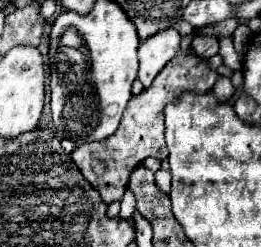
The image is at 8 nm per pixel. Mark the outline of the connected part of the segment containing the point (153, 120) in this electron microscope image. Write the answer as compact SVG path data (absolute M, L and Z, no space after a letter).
M178 52L176 58L168 62L164 70L154 78L150 88L144 88L140 94L130 98L126 112L122 116L122 122L110 138L102 142L92 142L92 144L88 142L84 146L78 146L70 154L74 164L80 168L82 176L100 192L106 204L122 198L130 172L144 158L154 156L158 160L164 160L168 156L168 148L164 142L164 108L184 92L194 92L194 94L208 92L214 86L216 76L218 74L208 68L206 60L200 60L200 58L196 60L196 56L190 56L190 52L188 54Z

